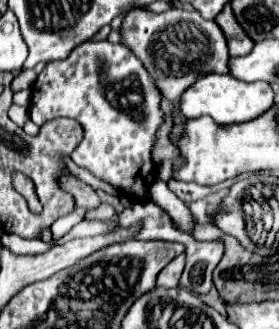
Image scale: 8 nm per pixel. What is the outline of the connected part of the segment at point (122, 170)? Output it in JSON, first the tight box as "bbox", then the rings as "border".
{"bbox":[30,40,162,200],"border":[[[90,40],[80,44],[80,48],[76,48],[76,52],[72,52],[66,60],[46,64],[46,68],[38,74],[32,86],[30,118],[38,126],[46,124],[52,118],[72,118],[80,122],[84,138],[72,152],[72,160],[80,168],[90,170],[96,178],[110,182],[116,190],[128,196],[136,196],[140,200],[148,198],[148,186],[154,182],[154,170],[156,170],[150,152],[154,146],[154,134],[162,122],[160,94],[154,88],[146,68],[140,64],[140,58],[128,46],[110,44],[108,40],[100,42]]]}

